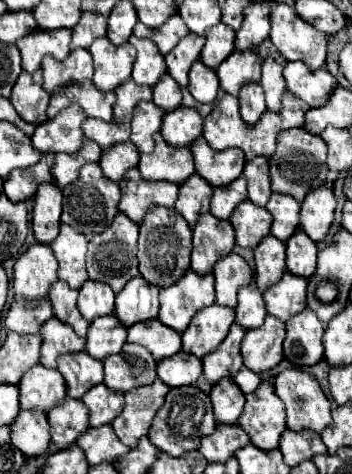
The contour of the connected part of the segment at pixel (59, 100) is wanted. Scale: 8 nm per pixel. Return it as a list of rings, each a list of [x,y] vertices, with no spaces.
[[[86,79],[80,83],[72,83],[66,87],[58,87],[50,95],[48,103],[48,117],[56,117],[64,107],[78,103],[88,117],[96,117],[102,121],[112,121],[112,105],[116,101],[116,95],[112,91],[104,93],[96,89],[96,85]]]

